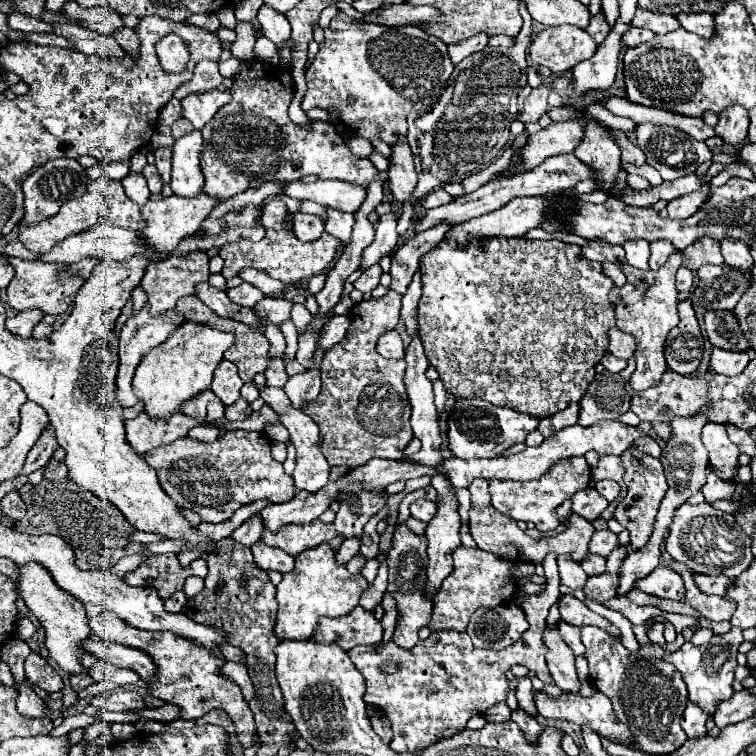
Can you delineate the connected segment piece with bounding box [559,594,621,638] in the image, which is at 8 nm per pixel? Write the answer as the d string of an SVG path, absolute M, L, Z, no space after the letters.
M571 594L559 598L559 610L561 610L561 620L571 626L579 626L579 628L581 626L599 626L607 634L613 634L613 638L621 638L621 630L617 626L613 626L603 616L591 612L581 600L577 600Z

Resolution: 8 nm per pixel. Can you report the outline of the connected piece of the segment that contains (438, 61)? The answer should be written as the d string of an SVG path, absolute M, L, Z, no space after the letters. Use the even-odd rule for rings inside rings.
M339 12L331 24L325 28L325 40L319 44L313 64L307 70L307 94L303 98L303 110L309 108L335 108L341 114L341 122L353 134L367 140L381 138L393 144L399 134L407 134L407 114L413 104L421 104L423 96L439 96L443 84L449 80L453 64L447 54L447 46L427 34L417 26L381 26L381 24L361 24L355 18Z

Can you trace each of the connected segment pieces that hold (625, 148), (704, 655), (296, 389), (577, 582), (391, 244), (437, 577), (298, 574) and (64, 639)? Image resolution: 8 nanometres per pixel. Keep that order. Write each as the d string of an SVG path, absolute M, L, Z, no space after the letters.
M613 130L613 134L617 134L617 142L621 142L621 162L631 162L635 166L643 166L645 154L641 154L635 140L627 138L623 132L617 132L617 130Z
M731 628L731 632L713 636L707 644L693 646L693 642L685 642L679 652L669 654L669 662L675 664L675 668L685 676L685 686L689 692L689 700L695 702L699 708L703 708L709 716L713 716L719 702L727 700L733 694L733 678L737 668L737 654L739 646L743 644L743 630Z
M315 344L315 352L313 352L313 368L305 370L303 374L297 374L293 378L289 378L289 382L285 384L285 392L291 398L295 408L303 408L303 404L307 404L309 400L315 400L319 390L321 390L321 358L323 358L325 350L319 348L319 344Z
M557 556L557 564L559 564L561 584L565 584L569 588L583 588L585 586L587 574L579 562L573 562L573 558L569 558L569 556Z
M395 212L383 214L379 218L377 236L375 236L373 244L365 250L361 268L367 268L369 264L377 264L385 254L389 254L389 252L395 250L395 246L397 246L397 230L395 230L397 222L399 222L399 216Z
M441 474L433 476L431 478L431 486L437 490L439 494L439 510L437 510L437 516L427 524L427 540L429 540L429 546L427 546L427 556L429 556L429 564L427 564L427 582L425 582L425 590L429 590L429 598L433 598L437 594L437 590L441 588L441 582L451 574L453 570L453 560L451 560L451 552L461 546L461 540L459 540L459 526L461 526L461 520L459 520L459 512L457 512L457 500L455 500L455 494L451 492L451 484L449 480L445 480Z
M329 544L309 548L295 556L293 572L283 574L277 586L277 624L275 636L279 640L307 640L315 634L321 616L343 616L349 614L357 604L363 590L367 590L367 580L361 574L349 574L345 566L337 564L335 550Z
M29 562L29 566L19 566L19 582L17 582L17 594L23 598L31 614L41 622L45 628L45 646L49 650L49 656L69 674L85 672L79 658L83 654L81 640L91 636L91 630L87 626L85 606L77 602L77 598L65 594L51 578L51 574L37 562Z

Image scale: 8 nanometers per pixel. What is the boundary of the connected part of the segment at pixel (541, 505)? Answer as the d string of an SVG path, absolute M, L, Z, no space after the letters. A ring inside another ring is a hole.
M583 456L577 458L567 458L557 462L555 466L551 466L547 470L547 474L543 474L537 480L529 480L529 482L513 482L513 480L505 480L505 482L489 482L489 492L491 492L491 504L505 516L515 518L515 520L523 520L523 522L533 522L537 526L537 530L555 530L559 526L559 516L557 516L557 506L563 504L565 500L569 500L575 492L585 490L587 484L591 482L591 468L587 464L587 460Z

